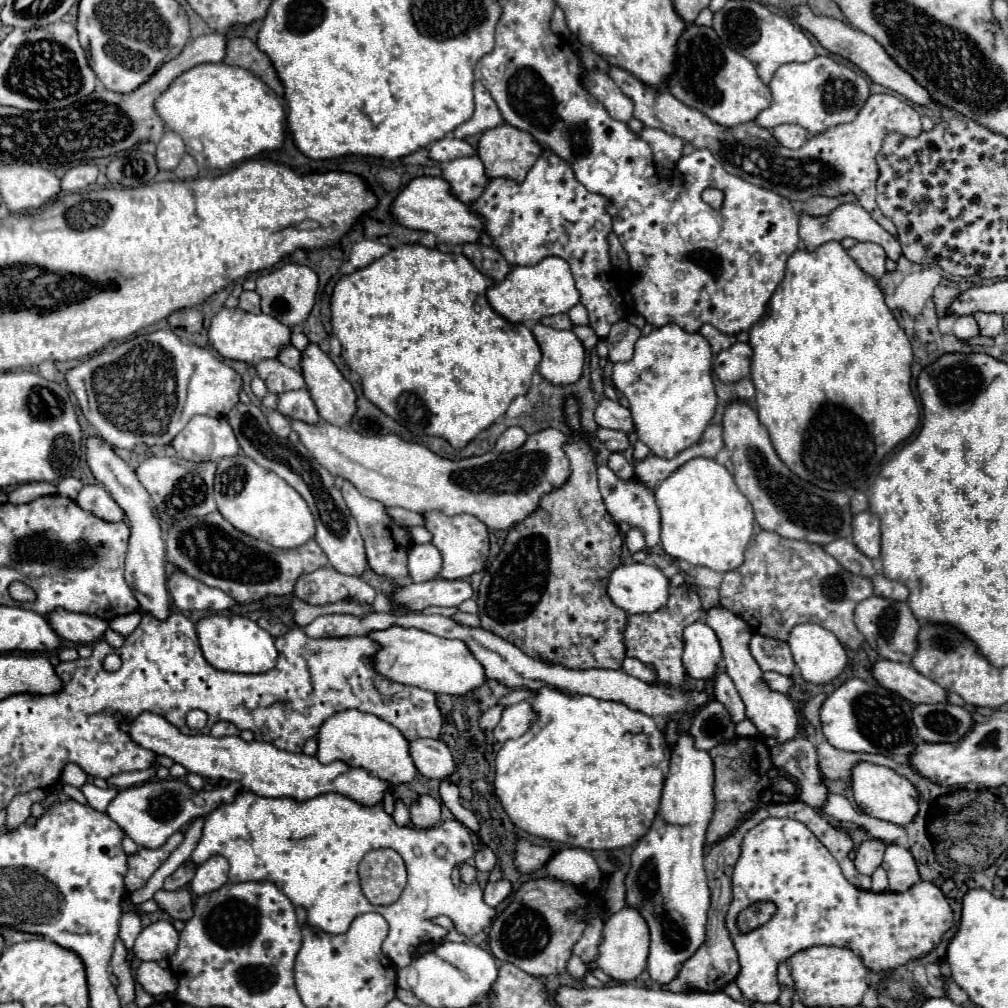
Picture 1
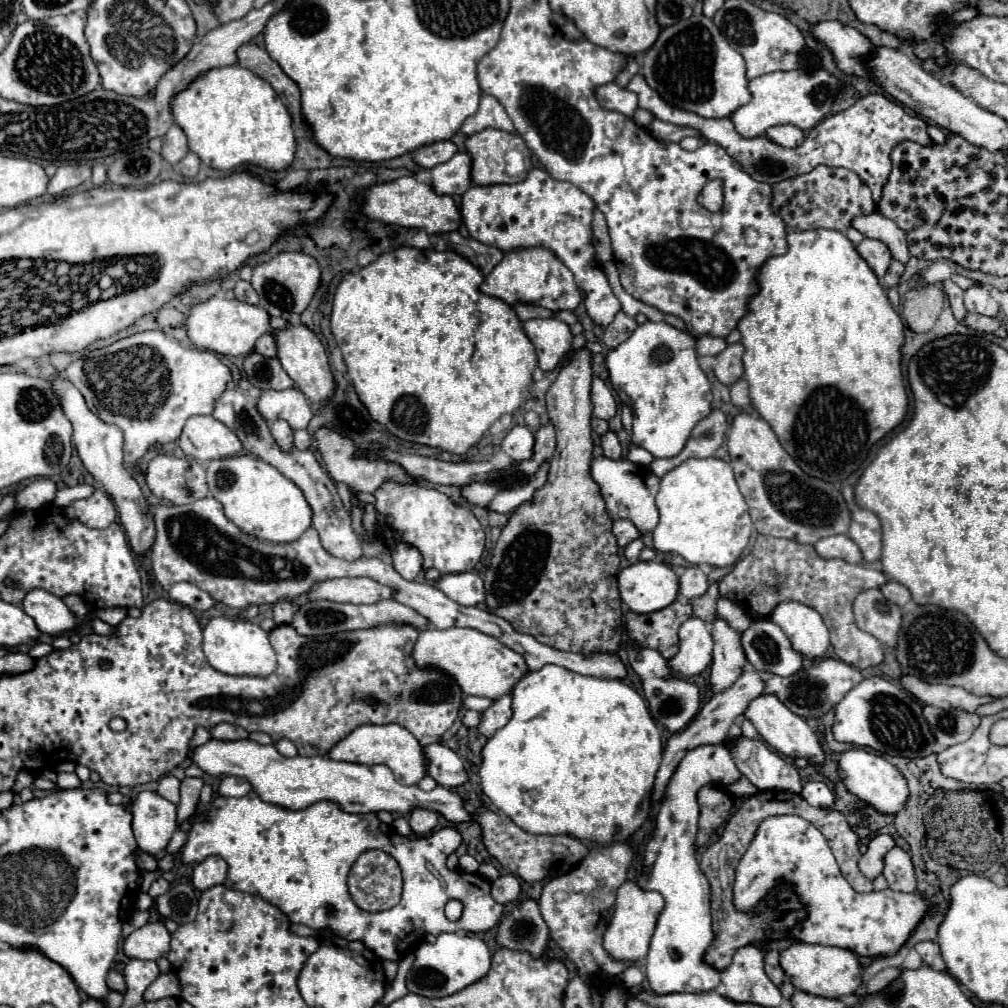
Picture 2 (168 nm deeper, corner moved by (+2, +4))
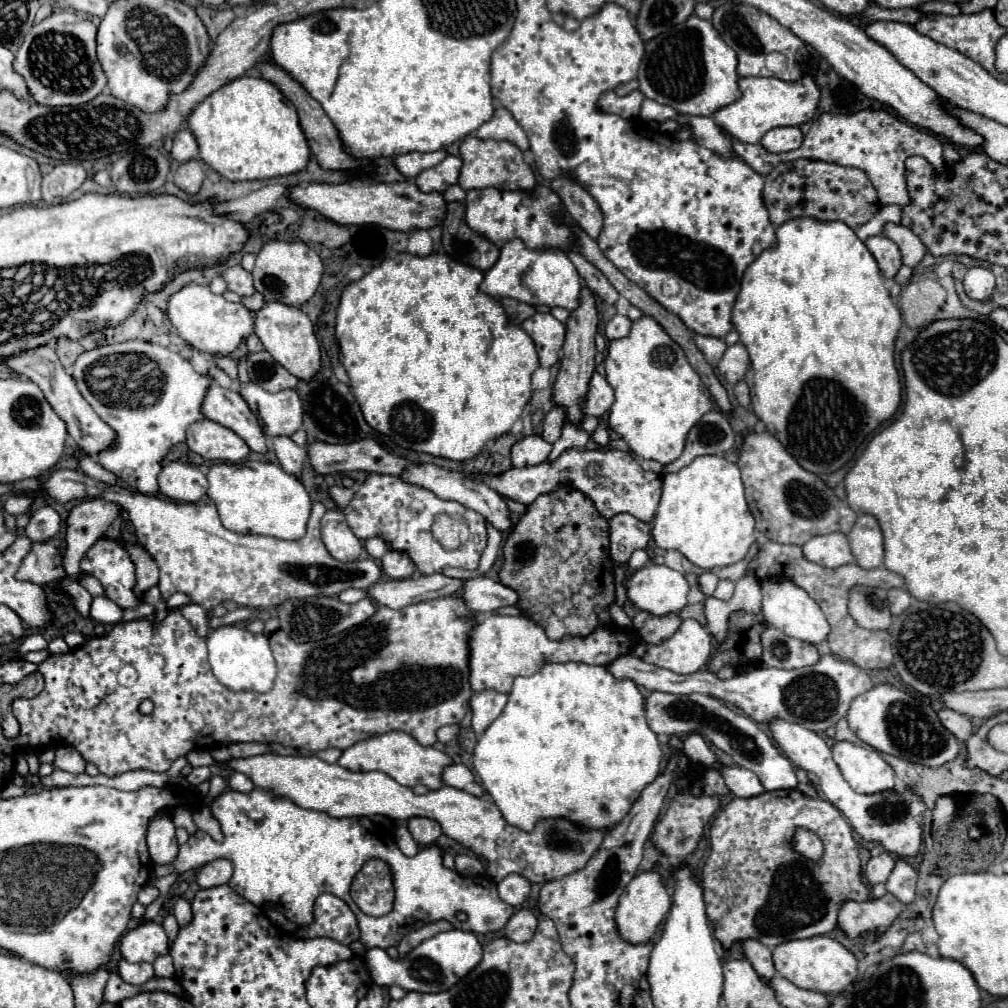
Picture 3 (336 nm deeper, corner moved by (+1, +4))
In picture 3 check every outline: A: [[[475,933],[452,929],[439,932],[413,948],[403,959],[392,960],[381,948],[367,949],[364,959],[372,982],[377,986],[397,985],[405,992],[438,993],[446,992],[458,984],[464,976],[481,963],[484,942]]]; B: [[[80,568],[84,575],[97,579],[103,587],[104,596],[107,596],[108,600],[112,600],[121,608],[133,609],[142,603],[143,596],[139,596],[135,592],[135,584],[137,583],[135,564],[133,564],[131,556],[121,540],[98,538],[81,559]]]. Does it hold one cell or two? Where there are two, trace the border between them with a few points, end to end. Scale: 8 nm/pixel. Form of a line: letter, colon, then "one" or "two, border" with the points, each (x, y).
A: one
B: one

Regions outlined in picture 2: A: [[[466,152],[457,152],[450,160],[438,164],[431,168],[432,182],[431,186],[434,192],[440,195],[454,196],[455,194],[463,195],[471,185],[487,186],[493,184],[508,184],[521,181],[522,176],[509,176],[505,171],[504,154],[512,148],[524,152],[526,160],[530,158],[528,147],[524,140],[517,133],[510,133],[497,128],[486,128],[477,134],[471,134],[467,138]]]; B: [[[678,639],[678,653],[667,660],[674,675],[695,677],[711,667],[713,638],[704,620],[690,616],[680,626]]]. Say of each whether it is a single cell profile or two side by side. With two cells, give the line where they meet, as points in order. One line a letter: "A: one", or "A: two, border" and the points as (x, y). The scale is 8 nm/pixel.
A: two, border (467, 151), (471, 160), (470, 178), (473, 184)
B: one

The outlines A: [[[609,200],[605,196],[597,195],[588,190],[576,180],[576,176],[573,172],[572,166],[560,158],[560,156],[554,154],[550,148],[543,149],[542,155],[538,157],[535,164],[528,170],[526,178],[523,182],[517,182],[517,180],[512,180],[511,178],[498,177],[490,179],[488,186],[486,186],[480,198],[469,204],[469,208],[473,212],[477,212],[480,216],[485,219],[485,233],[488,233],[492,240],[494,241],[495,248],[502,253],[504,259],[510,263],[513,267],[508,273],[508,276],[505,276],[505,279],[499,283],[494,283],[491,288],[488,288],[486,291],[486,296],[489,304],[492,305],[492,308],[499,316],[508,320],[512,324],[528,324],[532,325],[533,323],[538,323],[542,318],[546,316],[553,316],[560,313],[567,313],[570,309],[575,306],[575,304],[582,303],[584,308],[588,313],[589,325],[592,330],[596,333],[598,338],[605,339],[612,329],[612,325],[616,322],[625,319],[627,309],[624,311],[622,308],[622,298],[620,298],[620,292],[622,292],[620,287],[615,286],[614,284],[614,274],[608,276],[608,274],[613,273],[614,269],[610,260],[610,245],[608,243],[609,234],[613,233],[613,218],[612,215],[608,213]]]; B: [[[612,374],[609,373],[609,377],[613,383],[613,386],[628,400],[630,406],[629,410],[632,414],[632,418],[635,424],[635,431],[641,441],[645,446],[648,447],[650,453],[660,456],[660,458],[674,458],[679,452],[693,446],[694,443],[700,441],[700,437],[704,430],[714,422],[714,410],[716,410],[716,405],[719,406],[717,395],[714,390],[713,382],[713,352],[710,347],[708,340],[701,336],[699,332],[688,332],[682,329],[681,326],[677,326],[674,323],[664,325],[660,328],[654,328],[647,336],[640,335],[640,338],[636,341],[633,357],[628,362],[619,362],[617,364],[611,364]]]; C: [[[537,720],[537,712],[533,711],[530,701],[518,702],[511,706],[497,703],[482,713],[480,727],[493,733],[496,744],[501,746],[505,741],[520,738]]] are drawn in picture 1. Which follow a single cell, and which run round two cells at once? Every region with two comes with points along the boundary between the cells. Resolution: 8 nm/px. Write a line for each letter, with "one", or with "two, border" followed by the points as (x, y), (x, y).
A: two, border (512, 266), (531, 265), (547, 255), (560, 256), (571, 270), (580, 302)
B: one
C: two, border (506, 707), (499, 720), (492, 732)

